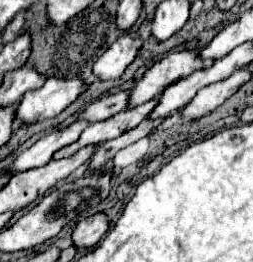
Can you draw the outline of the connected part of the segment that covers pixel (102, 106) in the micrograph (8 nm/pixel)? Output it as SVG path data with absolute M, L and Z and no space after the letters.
M119 90L119 92L113 92L113 94L105 94L105 96L97 98L95 102L91 102L85 108L85 112L81 114L81 118L89 120L89 122L101 122L105 118L111 118L113 114L127 108L127 98L129 98L129 90Z

